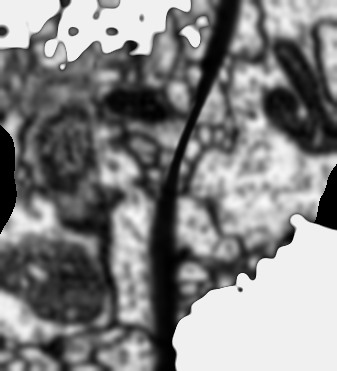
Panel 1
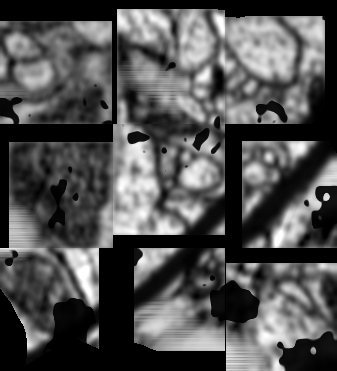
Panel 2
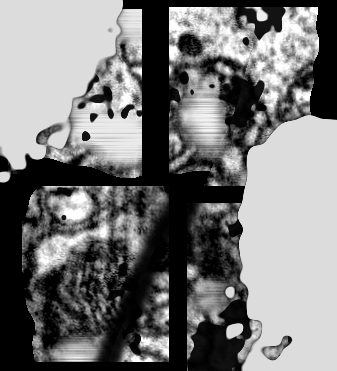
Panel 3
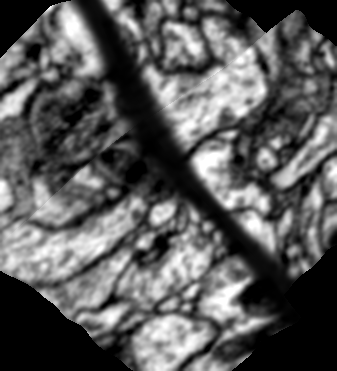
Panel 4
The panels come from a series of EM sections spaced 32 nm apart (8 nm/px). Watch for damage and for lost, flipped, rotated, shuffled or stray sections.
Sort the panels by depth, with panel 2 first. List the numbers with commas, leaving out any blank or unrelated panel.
2, 3, 1, 4

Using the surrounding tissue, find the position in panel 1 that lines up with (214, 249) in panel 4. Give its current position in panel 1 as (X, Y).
(223, 125)

